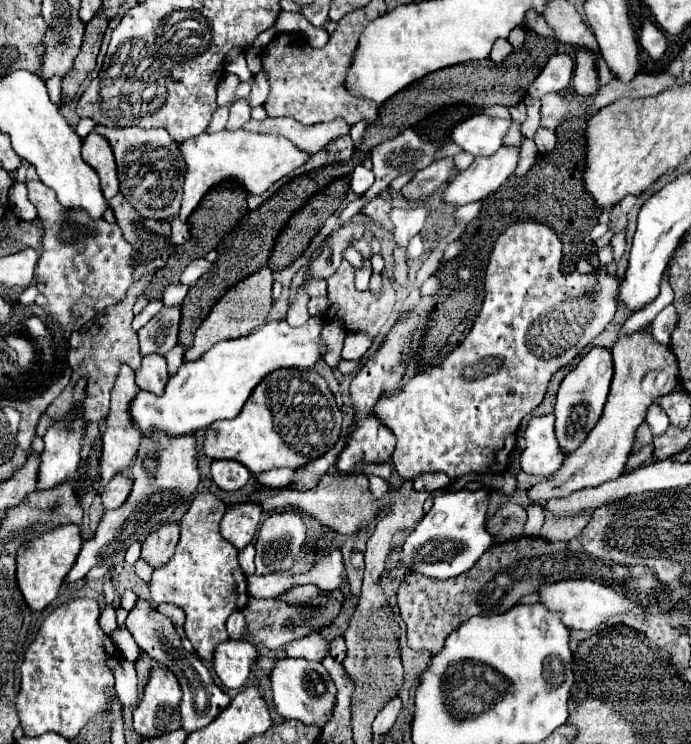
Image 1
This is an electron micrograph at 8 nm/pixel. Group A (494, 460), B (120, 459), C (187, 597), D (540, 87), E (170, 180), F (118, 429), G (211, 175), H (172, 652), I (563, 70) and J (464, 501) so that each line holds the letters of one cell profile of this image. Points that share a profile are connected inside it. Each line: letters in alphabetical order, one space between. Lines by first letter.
A
B F
C
D I
E
G
H
J

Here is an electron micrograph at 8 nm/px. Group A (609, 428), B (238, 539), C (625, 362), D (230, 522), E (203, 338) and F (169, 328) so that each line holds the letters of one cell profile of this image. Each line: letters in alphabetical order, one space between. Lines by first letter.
A C
B D
E
F

